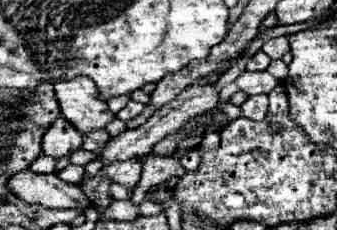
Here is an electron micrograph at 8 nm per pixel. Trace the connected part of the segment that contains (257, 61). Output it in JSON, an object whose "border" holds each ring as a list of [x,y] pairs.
{"border":[[[259,50],[255,56],[249,58],[249,62],[247,62],[247,70],[265,70],[265,68],[269,66],[269,62],[271,62],[271,60],[265,58],[263,52]]]}

